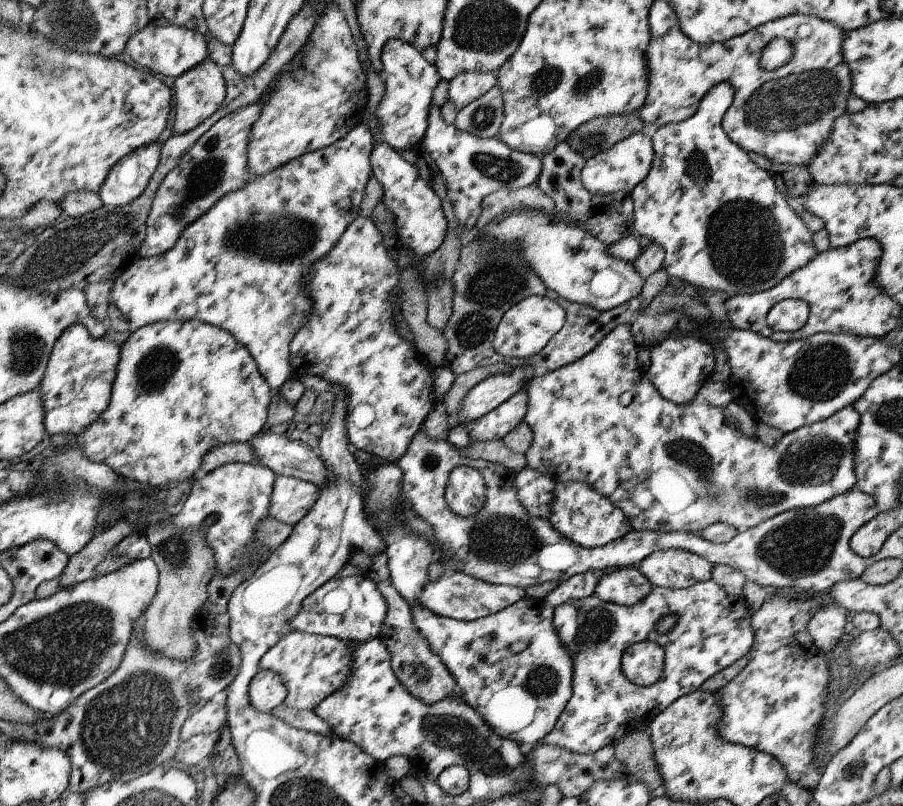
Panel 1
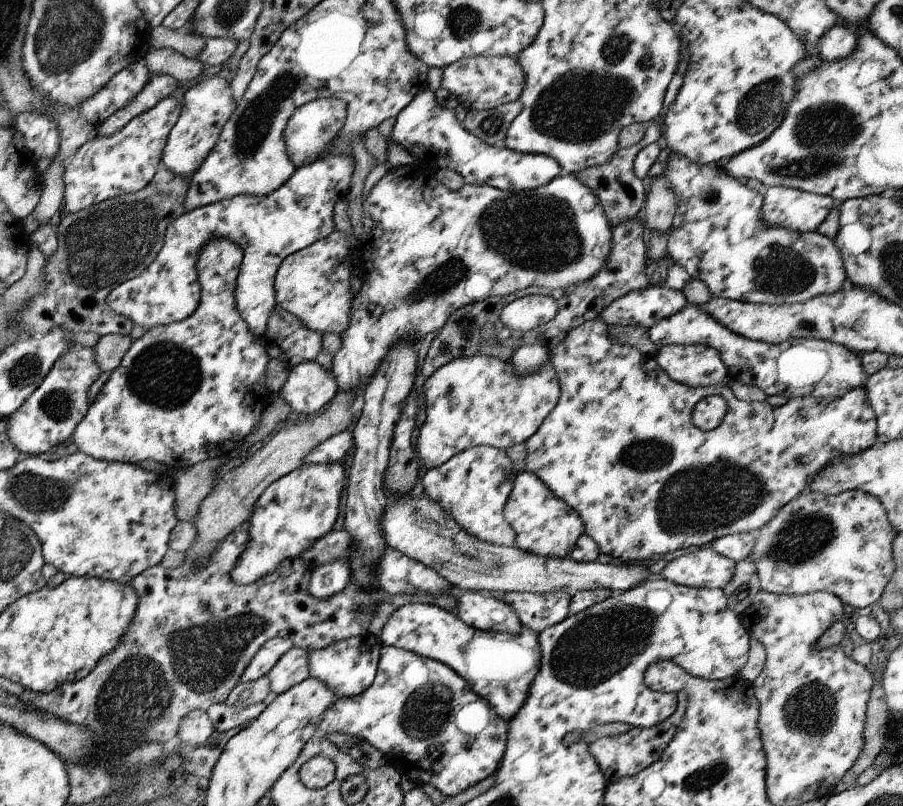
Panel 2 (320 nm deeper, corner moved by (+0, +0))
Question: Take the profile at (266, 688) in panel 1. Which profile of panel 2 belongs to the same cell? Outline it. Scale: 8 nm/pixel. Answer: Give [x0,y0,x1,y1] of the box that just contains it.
[267,644,311,696]

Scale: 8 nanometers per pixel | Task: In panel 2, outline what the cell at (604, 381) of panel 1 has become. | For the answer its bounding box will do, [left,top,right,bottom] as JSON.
[525,318,877,562]

